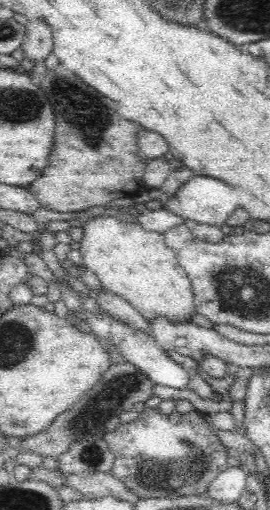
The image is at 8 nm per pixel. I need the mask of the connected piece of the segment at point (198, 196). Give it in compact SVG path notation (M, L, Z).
M195 175L180 188L176 195L169 198L169 203L165 207L185 220L220 227L225 224L226 218L236 210L238 202L238 195L234 188L230 188L222 180L214 180L210 176Z

